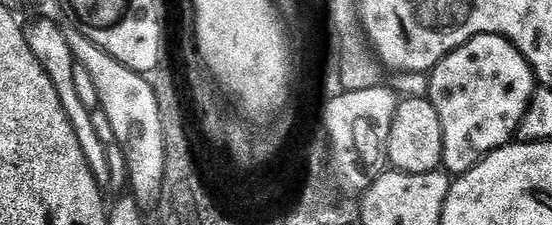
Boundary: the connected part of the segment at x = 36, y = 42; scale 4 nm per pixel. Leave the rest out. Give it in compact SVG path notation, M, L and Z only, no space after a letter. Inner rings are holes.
M43 17L43 19L34 22L31 26L27 26L26 38L32 50L32 55L36 56L40 65L44 67L44 71L48 72L48 77L52 80L52 85L56 88L57 95L60 96L65 114L68 115L69 122L72 123L72 129L76 134L76 139L80 142L80 148L84 152L84 157L88 159L94 178L103 189L109 188L109 184L112 181L112 169L110 167L108 153L96 129L93 112L84 107L84 104L78 98L73 80L73 67L76 62L71 53L71 48L68 47L68 43L64 40L61 26L49 17Z

